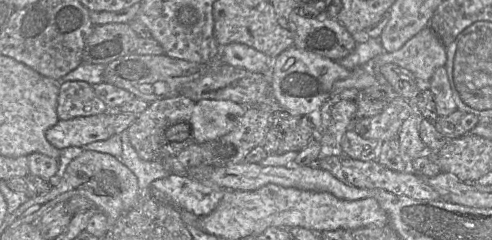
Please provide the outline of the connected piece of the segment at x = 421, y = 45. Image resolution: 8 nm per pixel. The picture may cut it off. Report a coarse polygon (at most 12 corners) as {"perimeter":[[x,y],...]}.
{"perimeter":[[427,26],[400,49],[371,59],[392,63],[427,85],[445,66],[446,47]]}

